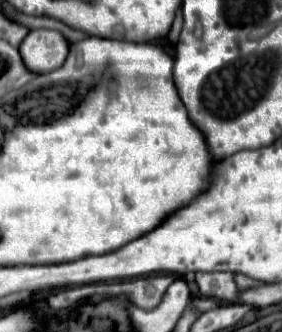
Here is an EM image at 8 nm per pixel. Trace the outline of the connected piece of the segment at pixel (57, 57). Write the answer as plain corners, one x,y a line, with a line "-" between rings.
31,30
21,42
21,58
37,74
53,72
63,66
69,54
69,40
57,30

